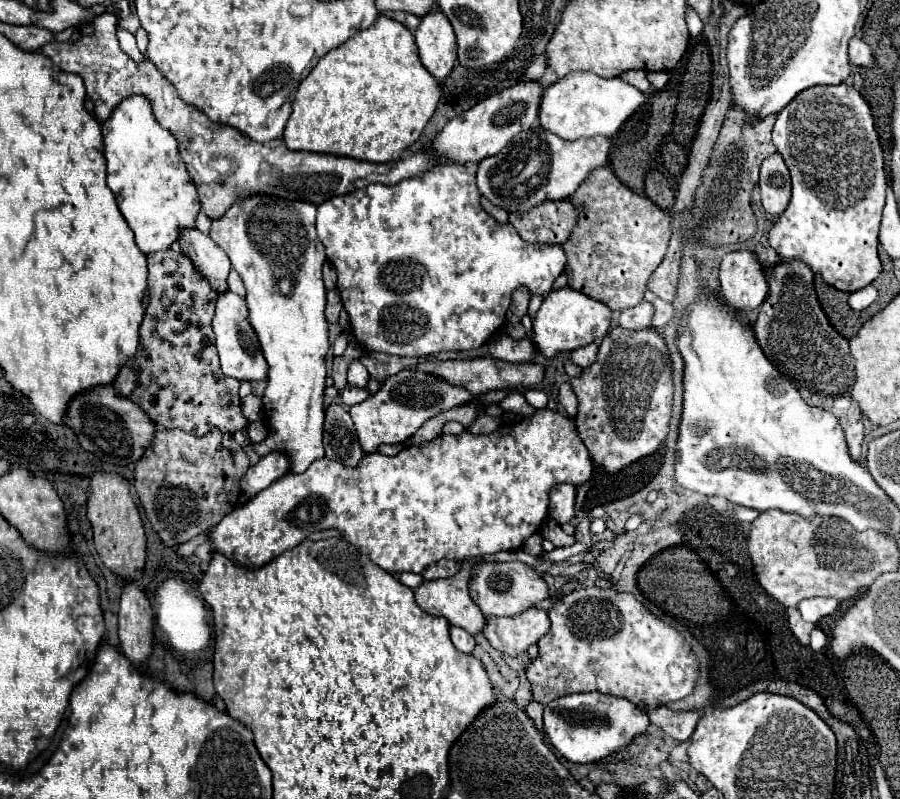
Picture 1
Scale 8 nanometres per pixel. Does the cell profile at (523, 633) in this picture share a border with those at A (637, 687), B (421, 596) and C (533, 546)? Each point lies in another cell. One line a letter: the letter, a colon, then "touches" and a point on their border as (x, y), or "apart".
A: touches (549, 627)
B: touches (484, 624)
C: apart

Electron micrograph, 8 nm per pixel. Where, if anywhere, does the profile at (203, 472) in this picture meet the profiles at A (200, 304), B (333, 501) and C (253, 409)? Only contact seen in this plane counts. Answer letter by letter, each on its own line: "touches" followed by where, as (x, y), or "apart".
A: touches (194, 433)
B: touches (222, 518)
C: apart

